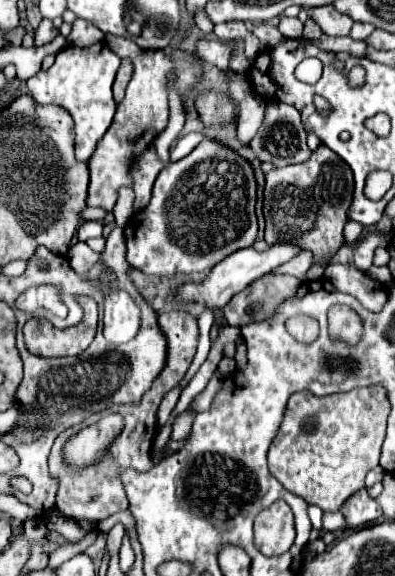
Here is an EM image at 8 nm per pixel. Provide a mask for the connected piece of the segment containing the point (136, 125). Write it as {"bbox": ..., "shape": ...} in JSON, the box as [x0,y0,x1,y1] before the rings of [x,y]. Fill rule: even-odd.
{"bbox":[88,37,200,211],"shape":[[[106,37],[108,47],[118,57],[130,57],[134,61],[134,75],[126,87],[124,101],[116,107],[114,121],[106,135],[100,139],[88,169],[90,169],[90,185],[88,185],[88,207],[102,207],[104,211],[112,211],[116,203],[116,189],[124,183],[132,183],[130,167],[136,161],[136,157],[152,143],[152,139],[166,127],[168,123],[168,93],[166,93],[166,73],[170,69],[176,71],[178,81],[176,89],[180,95],[184,95],[200,75],[200,67],[188,61],[172,61],[164,51],[144,51],[136,47],[130,39],[124,37]]]}

